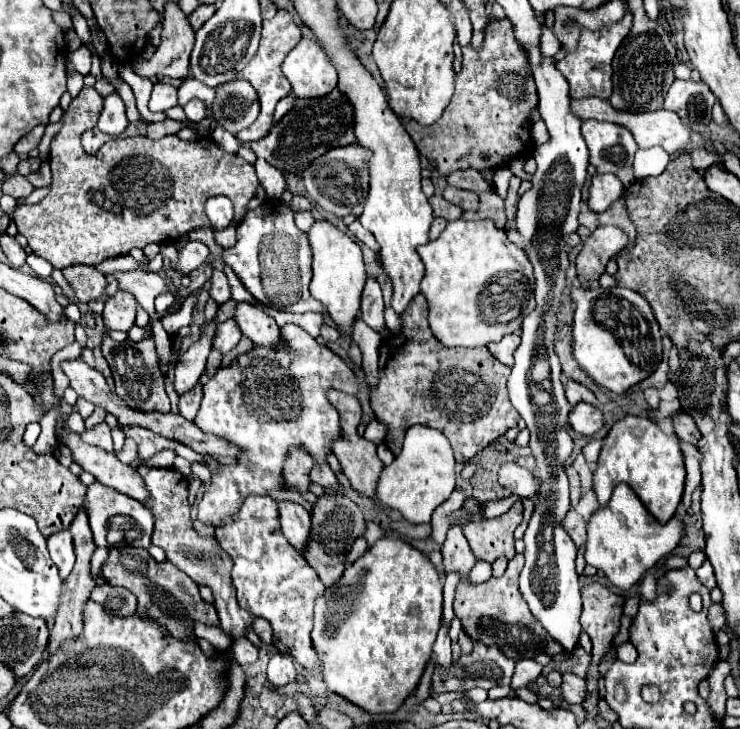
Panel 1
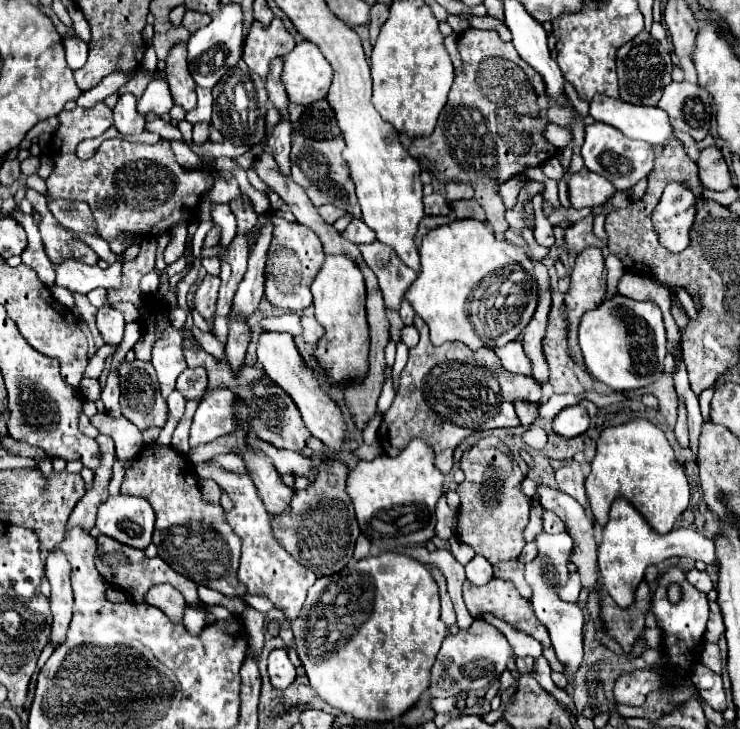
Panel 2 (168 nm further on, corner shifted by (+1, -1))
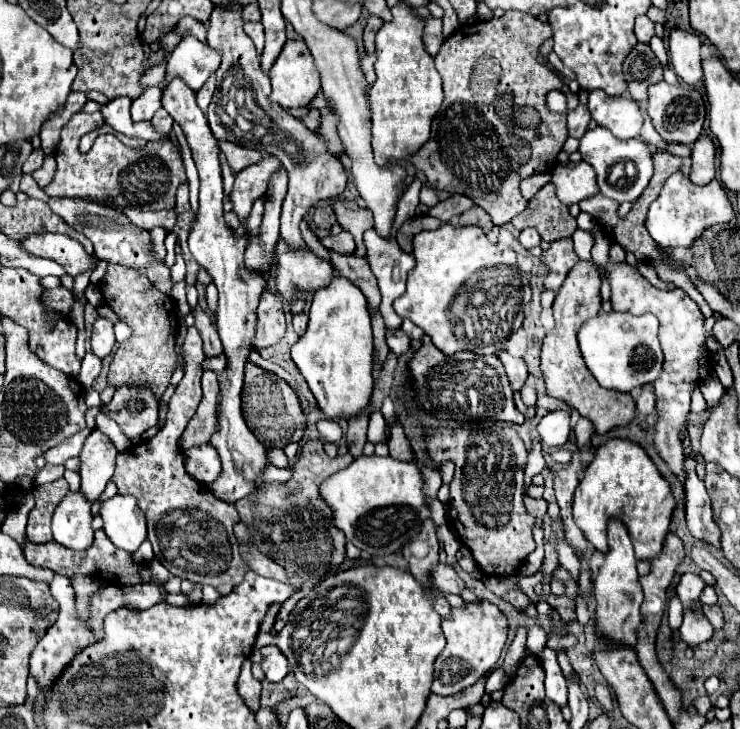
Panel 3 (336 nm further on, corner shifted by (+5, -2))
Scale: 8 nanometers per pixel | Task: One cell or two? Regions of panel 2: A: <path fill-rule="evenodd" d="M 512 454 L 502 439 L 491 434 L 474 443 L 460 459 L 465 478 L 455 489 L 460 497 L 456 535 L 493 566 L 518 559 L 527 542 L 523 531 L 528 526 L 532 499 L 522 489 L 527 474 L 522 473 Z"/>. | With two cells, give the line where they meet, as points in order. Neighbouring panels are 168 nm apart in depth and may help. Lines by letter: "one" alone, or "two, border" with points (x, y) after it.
A: one

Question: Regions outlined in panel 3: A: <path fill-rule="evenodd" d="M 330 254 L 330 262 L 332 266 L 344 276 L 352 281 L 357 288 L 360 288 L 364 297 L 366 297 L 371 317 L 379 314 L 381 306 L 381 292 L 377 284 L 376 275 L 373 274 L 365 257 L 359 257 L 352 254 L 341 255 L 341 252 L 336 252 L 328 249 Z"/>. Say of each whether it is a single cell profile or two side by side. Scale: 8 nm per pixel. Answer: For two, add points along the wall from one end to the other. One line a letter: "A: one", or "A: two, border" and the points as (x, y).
A: one

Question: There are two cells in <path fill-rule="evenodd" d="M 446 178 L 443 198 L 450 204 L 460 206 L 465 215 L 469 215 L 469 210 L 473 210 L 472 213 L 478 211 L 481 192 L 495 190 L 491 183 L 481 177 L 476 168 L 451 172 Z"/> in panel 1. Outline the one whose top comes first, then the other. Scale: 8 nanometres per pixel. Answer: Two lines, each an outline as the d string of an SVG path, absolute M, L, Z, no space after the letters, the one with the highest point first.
M476 168L451 172L446 178L446 183L450 184L450 186L456 186L456 188L478 193L495 190L491 183L487 183L484 178L481 177L480 171L477 171Z
M448 183L445 184L442 193L443 198L445 198L447 202L460 206L465 215L469 215L469 210L473 210L472 213L478 211L480 193L456 188L456 186L450 186Z

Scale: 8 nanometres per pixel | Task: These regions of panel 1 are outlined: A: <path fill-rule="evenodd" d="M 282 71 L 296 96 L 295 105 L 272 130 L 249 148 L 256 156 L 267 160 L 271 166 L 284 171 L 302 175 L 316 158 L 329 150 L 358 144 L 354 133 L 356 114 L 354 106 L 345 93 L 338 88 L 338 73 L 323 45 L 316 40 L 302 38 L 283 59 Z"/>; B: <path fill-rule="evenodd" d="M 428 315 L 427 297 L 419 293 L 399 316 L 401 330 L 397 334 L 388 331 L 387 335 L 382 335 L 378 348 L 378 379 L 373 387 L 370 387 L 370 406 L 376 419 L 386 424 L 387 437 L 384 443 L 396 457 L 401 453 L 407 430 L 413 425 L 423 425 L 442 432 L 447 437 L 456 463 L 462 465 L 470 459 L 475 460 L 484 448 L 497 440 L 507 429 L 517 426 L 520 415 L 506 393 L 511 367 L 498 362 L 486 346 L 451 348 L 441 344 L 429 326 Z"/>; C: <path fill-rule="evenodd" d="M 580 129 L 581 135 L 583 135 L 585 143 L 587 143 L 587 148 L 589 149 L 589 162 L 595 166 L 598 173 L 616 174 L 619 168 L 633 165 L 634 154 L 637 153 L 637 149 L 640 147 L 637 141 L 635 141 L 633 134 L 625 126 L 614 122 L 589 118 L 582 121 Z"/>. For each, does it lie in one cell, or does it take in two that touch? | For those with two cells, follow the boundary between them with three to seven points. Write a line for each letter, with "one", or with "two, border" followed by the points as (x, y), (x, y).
A: two, border (337, 87), (319, 97), (296, 99)
B: one
C: one

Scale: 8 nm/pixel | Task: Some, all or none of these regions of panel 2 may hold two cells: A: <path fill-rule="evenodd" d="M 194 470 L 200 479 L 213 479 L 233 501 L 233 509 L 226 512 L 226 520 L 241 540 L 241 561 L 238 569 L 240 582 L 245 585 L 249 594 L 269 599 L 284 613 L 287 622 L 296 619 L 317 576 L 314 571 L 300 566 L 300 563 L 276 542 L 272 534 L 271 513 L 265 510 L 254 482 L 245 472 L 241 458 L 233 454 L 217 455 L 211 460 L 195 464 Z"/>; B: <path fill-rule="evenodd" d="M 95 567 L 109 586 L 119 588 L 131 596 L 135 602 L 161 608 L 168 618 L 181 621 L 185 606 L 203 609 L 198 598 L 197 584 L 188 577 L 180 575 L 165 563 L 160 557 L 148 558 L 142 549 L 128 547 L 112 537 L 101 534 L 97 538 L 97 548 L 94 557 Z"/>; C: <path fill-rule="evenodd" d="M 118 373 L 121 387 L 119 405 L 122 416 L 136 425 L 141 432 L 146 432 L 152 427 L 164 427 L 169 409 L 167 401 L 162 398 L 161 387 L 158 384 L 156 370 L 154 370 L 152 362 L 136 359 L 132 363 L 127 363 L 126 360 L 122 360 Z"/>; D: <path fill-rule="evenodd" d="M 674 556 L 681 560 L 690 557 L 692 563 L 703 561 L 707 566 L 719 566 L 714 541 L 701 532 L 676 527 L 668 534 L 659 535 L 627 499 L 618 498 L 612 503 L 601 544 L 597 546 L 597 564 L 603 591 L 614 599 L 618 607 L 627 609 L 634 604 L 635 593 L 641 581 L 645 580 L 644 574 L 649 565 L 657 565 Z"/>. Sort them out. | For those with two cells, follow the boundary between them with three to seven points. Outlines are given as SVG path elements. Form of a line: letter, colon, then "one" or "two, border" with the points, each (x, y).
A: two, border (211, 460), (221, 464), (227, 470), (246, 474)
B: two, border (141, 601), (143, 596), (154, 585), (167, 583), (183, 596), (186, 604)
C: one
D: one

